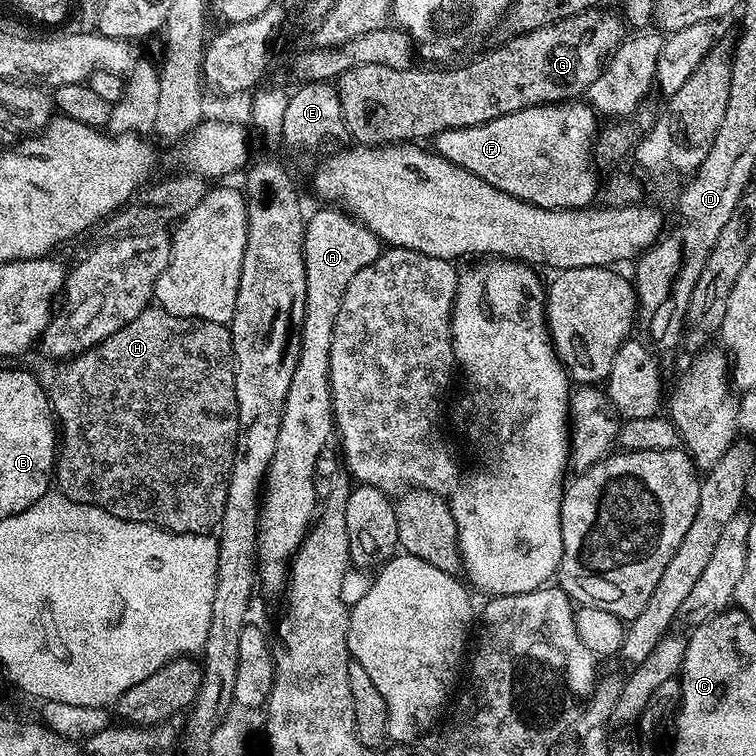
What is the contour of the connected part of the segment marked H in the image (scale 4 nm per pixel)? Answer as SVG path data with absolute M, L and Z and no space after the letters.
M149 306L142 310L142 314L138 314L138 318L134 318L134 322L126 322L126 326L122 326L122 330L110 334L110 338L98 342L90 350L83 352L81 356L73 356L72 359L63 361L57 368L60 369L57 370L56 377L52 380L52 388L50 384L50 403L55 419L58 421L58 455L54 469L54 484L60 493L79 504L93 504L94 506L98 506L102 510L106 510L123 520L154 524L158 528L167 528L169 532L211 533L219 525L222 514L224 513L226 494L228 493L228 475L232 472L232 463L236 461L236 436L240 433L240 415L238 414L238 402L236 401L236 363L234 362L234 354L232 353L231 327L227 324L206 322L198 318L182 318L181 316L174 315L173 312L167 312L159 306Z

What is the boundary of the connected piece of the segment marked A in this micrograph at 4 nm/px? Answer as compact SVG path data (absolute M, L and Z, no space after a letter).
M320 206L316 213L307 217L304 226L304 265L306 266L306 302L304 303L304 321L300 327L300 353L298 354L298 362L294 366L294 376L290 378L290 390L286 394L286 402L282 410L282 422L278 430L278 446L274 446L274 458L268 464L268 472L266 475L266 487L262 492L262 507L258 517L258 531L256 533L256 559L258 561L258 588L262 593L265 592L268 596L279 597L281 593L288 587L288 574L290 571L290 561L295 556L296 551L300 549L301 542L307 536L310 525L313 523L314 517L318 512L318 497L316 495L316 463L318 462L318 454L325 451L329 447L328 439L333 439L334 436L334 417L332 414L332 383L328 375L330 374L330 342L334 338L334 326L338 318L338 310L342 306L342 298L346 286L350 286L350 278L354 278L354 274L358 274L358 270L362 270L366 266L370 266L370 262L374 262L382 251L382 241L378 239L367 228L365 224L360 224L349 216L347 212L341 210L336 206Z

